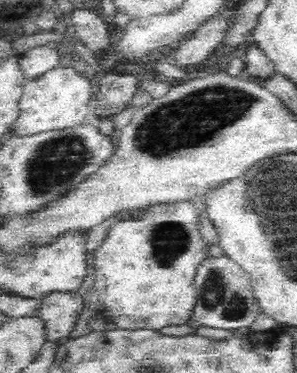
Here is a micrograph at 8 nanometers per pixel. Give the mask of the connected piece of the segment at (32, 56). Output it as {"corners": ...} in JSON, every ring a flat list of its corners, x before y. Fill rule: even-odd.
{"corners":[[34,47,19,54,18,69,24,75,26,81,37,79,46,71,52,70,59,65,59,55,57,49,49,47]]}

